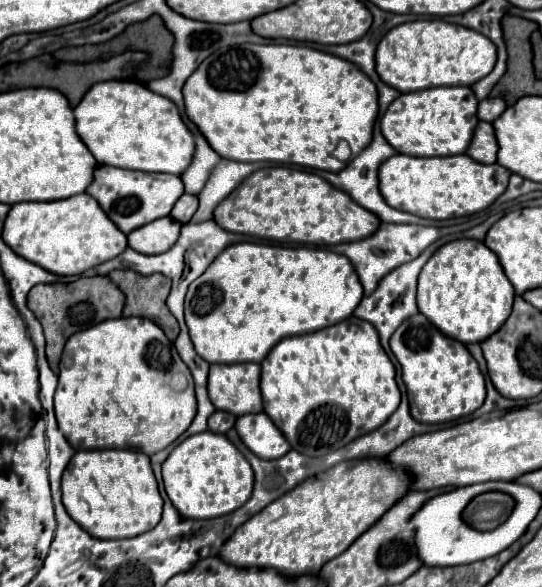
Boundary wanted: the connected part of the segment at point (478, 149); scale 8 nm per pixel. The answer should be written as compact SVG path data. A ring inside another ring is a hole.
M479 121L473 141L467 149L467 155L479 163L495 163L497 161L497 139L493 125L487 121Z

